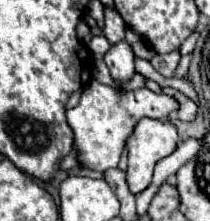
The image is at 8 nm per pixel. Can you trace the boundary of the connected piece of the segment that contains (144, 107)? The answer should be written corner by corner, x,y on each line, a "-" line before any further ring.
90,81
80,97
80,103
74,109
66,111
68,125
74,131
74,145
78,149
78,161
94,171
106,171
110,167
118,167
120,155
124,151
124,145
128,137
132,135
136,123
142,117
168,121
174,111
178,111
180,103
166,95
166,93
154,93
146,87
140,87
136,91
122,91
108,85
102,85
98,81

